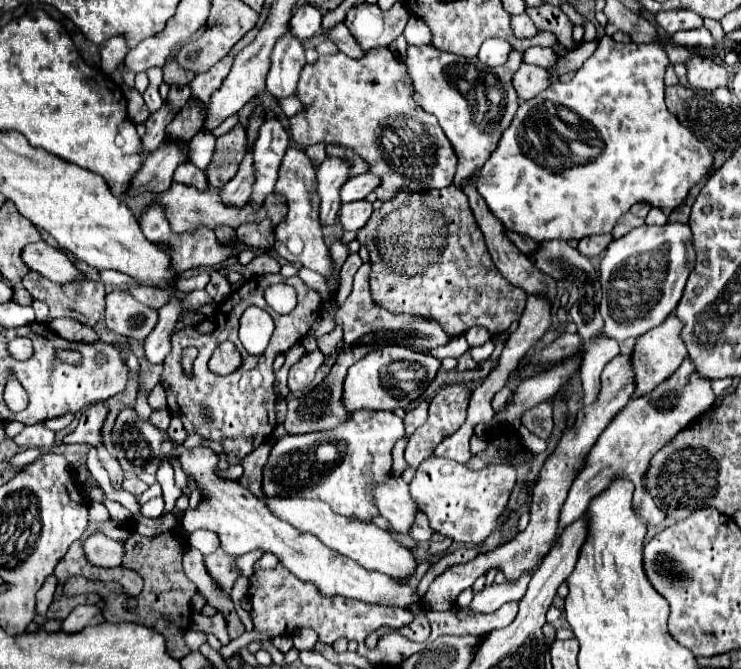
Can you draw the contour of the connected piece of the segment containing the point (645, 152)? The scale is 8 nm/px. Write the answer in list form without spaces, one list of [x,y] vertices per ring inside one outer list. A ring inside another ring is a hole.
[[[706,27],[692,31],[678,31],[666,37],[662,43],[616,43],[604,35],[598,39],[598,47],[592,57],[580,67],[580,71],[568,83],[554,81],[546,91],[534,99],[524,101],[510,127],[502,133],[496,151],[484,163],[480,179],[476,181],[480,195],[486,199],[490,211],[502,221],[508,231],[532,237],[534,241],[550,239],[582,239],[596,233],[610,233],[616,221],[628,213],[636,203],[648,203],[658,209],[676,209],[682,205],[690,189],[700,183],[702,177],[712,175],[714,157],[708,147],[686,129],[676,115],[664,105],[664,69],[668,65],[666,43],[698,49],[714,49],[714,39]],[[558,127],[570,127],[578,139],[588,145],[582,153],[568,147],[568,141],[560,137]]]

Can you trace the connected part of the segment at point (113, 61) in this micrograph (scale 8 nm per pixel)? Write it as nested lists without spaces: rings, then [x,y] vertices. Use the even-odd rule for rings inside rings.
[[[116,35],[116,37],[110,37],[106,43],[102,43],[102,49],[100,49],[100,55],[102,55],[102,69],[106,73],[114,73],[118,63],[126,57],[128,53],[128,43],[122,35]]]

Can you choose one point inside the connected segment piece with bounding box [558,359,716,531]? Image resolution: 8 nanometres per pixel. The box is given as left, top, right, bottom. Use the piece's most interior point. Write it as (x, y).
(625, 448)

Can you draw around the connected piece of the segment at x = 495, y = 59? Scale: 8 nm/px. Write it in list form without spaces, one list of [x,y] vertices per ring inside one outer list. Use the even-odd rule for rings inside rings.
[[[486,39],[482,43],[482,49],[478,53],[478,59],[486,65],[486,67],[496,67],[496,65],[504,65],[510,53],[510,43],[506,43],[504,39]]]

